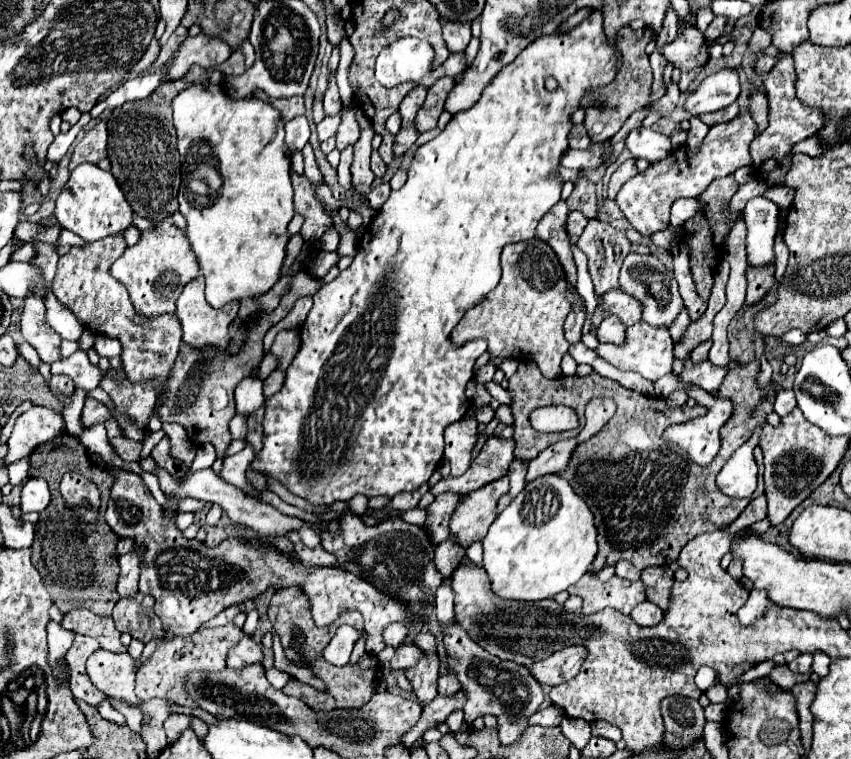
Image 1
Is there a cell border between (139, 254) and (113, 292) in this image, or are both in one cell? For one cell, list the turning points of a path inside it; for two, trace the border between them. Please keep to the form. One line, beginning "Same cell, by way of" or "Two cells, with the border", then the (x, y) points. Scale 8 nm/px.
Two cells, with the border (128, 247), (123, 252), (123, 255), (116, 262), (113, 262), (109, 272), (115, 280), (123, 283), (138, 315), (145, 317)

